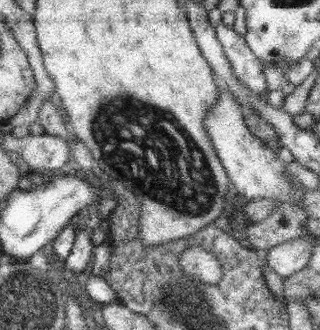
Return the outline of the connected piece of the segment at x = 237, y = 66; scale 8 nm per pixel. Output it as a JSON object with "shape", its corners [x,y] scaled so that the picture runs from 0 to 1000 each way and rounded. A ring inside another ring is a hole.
{"shape":[[[697,70],[672,82],[672,91],[678,118],[697,136],[703,173],[725,191],[728,227],[797,282],[831,285],[838,276],[822,197],[797,173],[772,124],[728,94],[728,85]]]}

